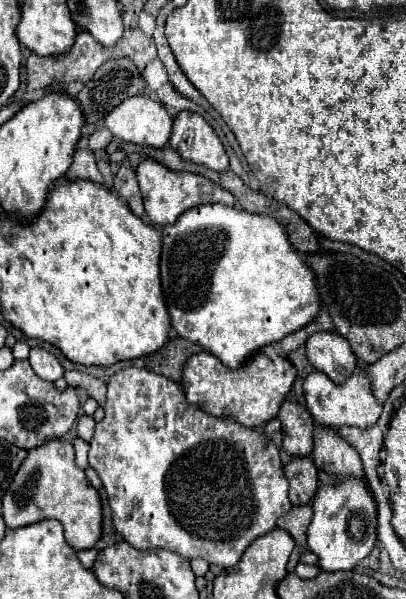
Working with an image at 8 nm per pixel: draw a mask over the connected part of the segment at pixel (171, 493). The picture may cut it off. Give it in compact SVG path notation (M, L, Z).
M135 366L121 368L107 382L107 402L105 402L103 408L105 408L105 418L101 422L97 422L95 434L93 434L91 442L89 442L91 444L89 466L99 474L101 482L103 482L103 488L107 492L107 500L109 500L109 506L111 506L115 530L133 548L139 548L139 550L163 548L163 550L177 552L179 556L183 556L187 560L203 558L209 564L215 564L215 566L221 566L221 568L233 568L239 562L245 548L255 538L271 532L275 528L277 518L283 516L285 512L289 512L289 508L291 508L291 502L289 502L289 496L287 496L289 482L287 482L287 478L283 474L283 464L281 464L277 446L273 442L265 444L263 434L259 430L245 428L239 422L229 420L229 418L223 418L223 420L215 418L215 416L203 412L201 408L195 408L193 404L187 404L185 396L183 396L183 390L181 390L181 386L177 382L173 382L173 380L161 376L161 374L149 372L147 368L135 368Z

